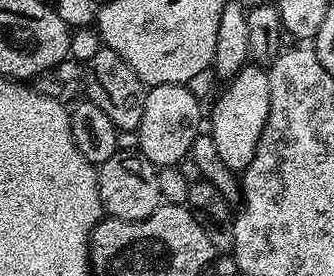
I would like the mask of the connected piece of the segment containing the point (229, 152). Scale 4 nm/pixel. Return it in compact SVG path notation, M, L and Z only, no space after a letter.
M250 63L228 78L224 85L212 102L213 118L210 121L208 118L207 129L227 167L243 171L251 159L255 159L255 147L259 147L259 139L267 127L267 115L271 111L271 83L268 72L260 64Z

